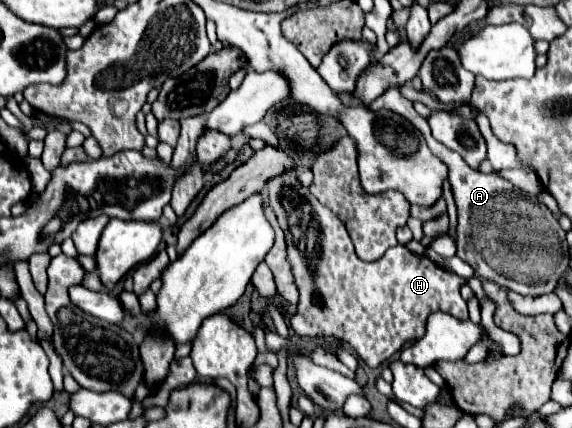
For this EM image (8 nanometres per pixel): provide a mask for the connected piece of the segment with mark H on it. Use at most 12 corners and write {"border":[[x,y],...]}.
{"border":[[266,182],[300,292],[296,334],[378,368],[464,280],[398,244],[356,258],[298,182]]}

